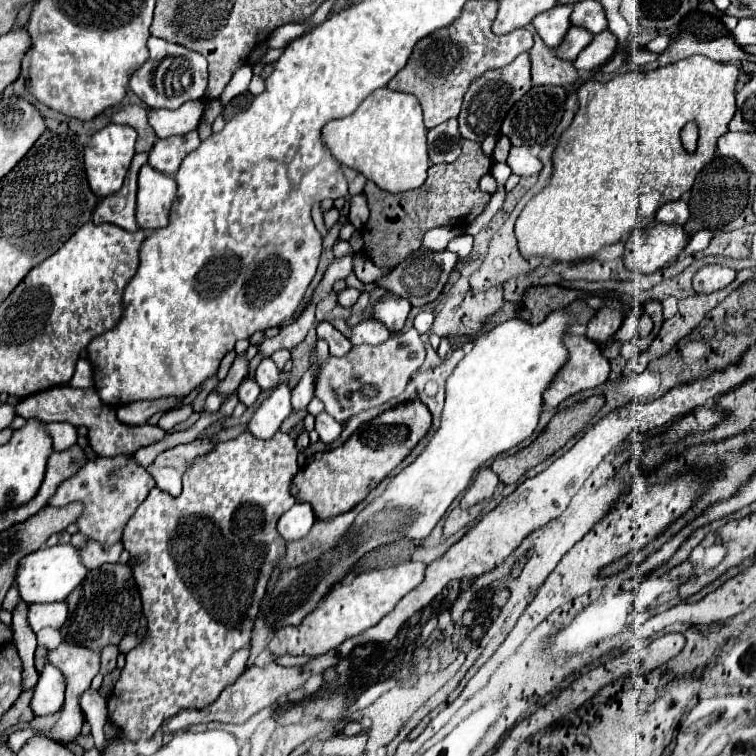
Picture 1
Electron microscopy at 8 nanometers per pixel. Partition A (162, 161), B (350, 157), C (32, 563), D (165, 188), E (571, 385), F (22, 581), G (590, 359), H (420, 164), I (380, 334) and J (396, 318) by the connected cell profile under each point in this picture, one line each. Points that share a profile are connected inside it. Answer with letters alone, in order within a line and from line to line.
A
B H
C F
D
E G
I
J

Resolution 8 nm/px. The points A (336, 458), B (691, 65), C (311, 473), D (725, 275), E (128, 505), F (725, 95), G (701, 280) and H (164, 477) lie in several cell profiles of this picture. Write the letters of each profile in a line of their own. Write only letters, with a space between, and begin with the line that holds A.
A C
B F
D G
E
H

